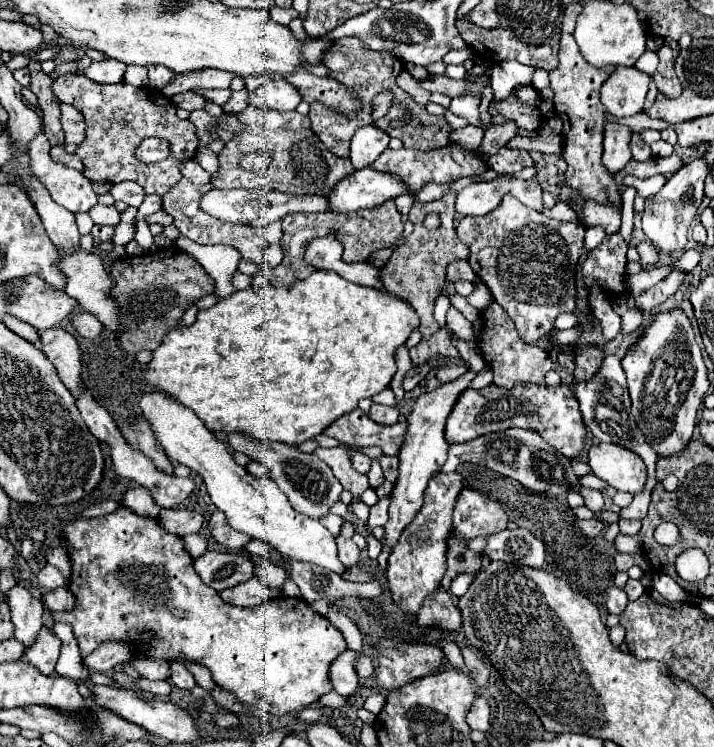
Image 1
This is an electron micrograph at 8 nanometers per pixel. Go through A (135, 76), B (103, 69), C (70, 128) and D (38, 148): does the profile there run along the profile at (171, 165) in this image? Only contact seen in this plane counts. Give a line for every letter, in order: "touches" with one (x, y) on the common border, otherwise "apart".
A: touches (133, 85)
B: touches (98, 82)
C: touches (82, 117)
D: touches (86, 177)

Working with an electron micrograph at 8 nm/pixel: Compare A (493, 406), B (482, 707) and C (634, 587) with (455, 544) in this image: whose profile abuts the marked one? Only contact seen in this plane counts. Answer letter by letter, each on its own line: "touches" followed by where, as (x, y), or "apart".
A: apart
B: apart
C: apart

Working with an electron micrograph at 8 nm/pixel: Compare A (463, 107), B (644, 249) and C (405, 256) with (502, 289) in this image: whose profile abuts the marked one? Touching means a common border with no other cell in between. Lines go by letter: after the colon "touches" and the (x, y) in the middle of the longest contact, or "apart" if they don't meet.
A: apart
B: apart
C: touches (462, 241)

